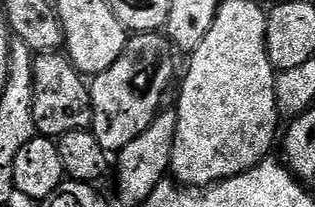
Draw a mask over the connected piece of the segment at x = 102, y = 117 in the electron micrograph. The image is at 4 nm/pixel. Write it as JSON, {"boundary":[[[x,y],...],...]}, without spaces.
{"boundary":[[[163,32],[138,33],[128,38],[128,45],[106,71],[95,74],[90,81],[92,95],[91,132],[109,151],[126,147],[162,112],[164,96],[177,80],[177,50]]]}

